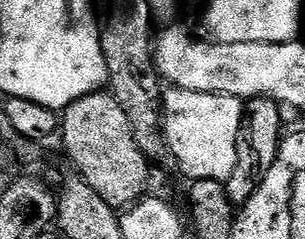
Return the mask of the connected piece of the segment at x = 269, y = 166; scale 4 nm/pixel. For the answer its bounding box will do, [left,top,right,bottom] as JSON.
[225,96,285,206]

